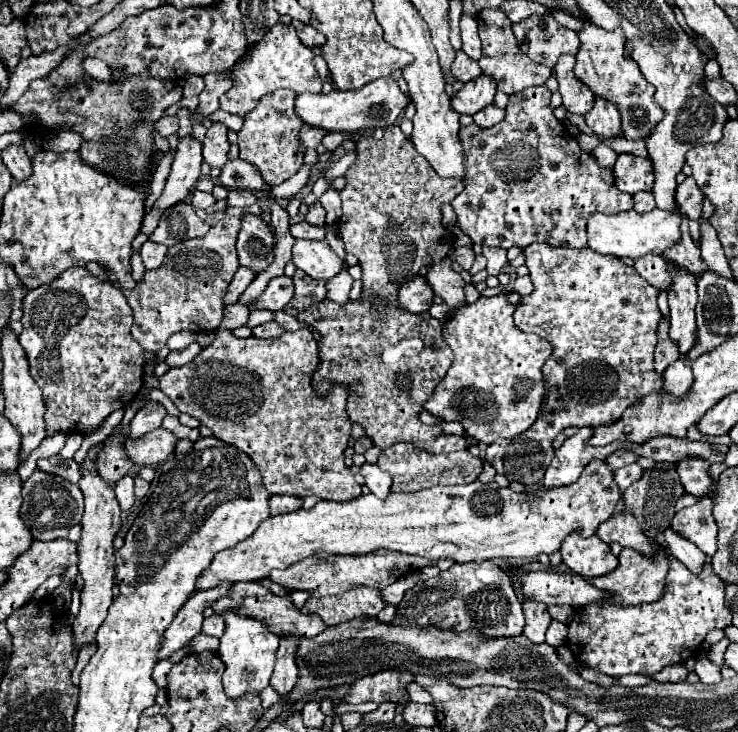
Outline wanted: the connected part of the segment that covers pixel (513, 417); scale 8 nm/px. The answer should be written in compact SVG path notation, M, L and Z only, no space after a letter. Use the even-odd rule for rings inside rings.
M503 292L453 312L451 320L445 322L443 336L455 358L445 380L425 404L425 410L435 416L461 422L467 434L483 444L525 432L535 422L543 402L541 366L549 358L551 346L543 338L517 330L513 310L515 306L507 302Z

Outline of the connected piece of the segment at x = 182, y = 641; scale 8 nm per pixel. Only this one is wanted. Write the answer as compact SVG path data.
M227 582L209 592L195 592L193 598L185 602L185 606L177 612L177 616L173 618L173 622L163 634L163 642L157 652L157 662L171 658L177 650L187 646L201 632L203 610L209 606L209 602L213 602L213 598L219 598L219 594L225 594L225 590L229 590Z

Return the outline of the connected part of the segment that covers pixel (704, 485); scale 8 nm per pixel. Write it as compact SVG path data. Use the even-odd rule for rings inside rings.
M697 458L697 462L679 462L677 466L677 474L681 484L685 486L685 490L697 498L701 496L709 496L709 474L707 474L709 464L701 462Z

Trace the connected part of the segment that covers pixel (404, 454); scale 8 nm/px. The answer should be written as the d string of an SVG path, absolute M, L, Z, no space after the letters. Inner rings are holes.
M395 444L391 448L385 448L379 456L377 466L393 476L393 492L405 492L405 494L433 488L435 484L447 484L447 486L449 484L451 486L453 484L469 484L469 482L477 480L477 476L483 470L481 460L471 456L469 450L433 456L433 454L429 454L423 448L417 448L413 444Z

